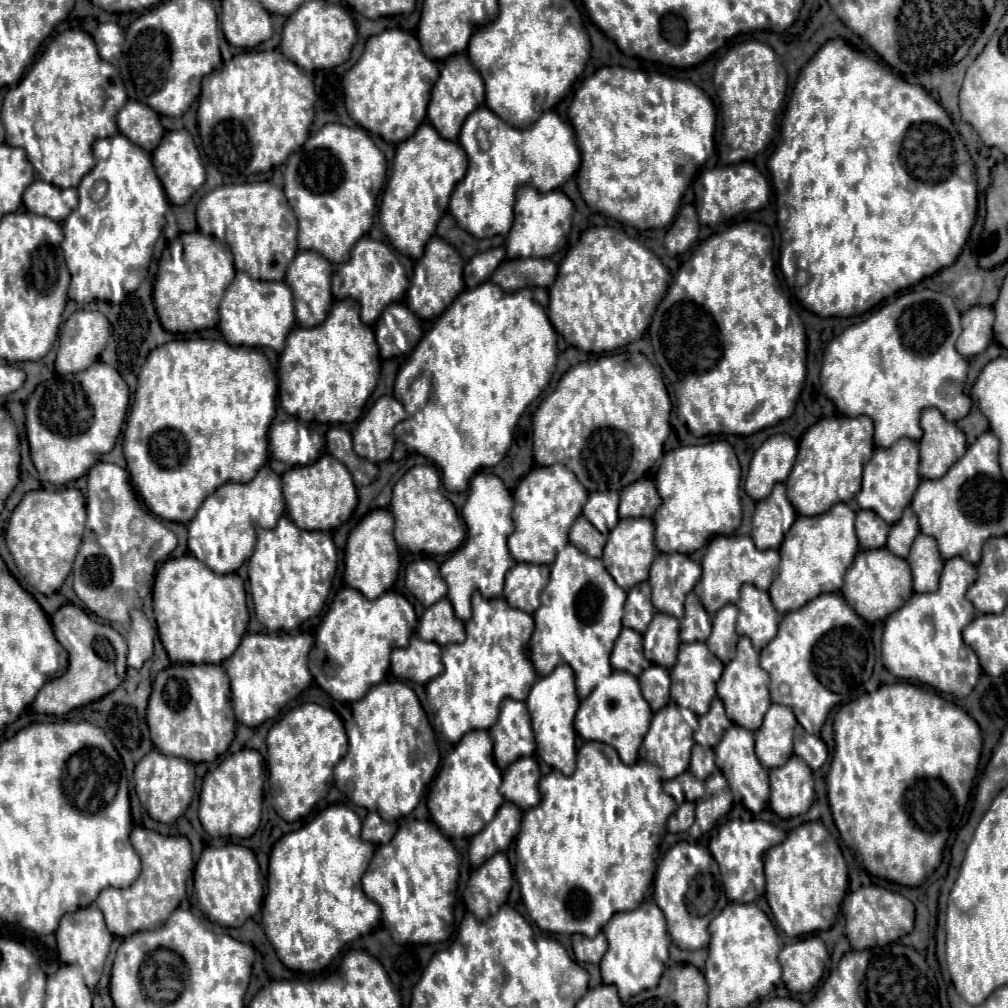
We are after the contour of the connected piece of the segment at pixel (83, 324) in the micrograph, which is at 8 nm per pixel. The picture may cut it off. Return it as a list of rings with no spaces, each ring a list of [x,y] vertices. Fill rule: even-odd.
[[[75,311],[61,327],[57,373],[79,373],[95,363],[109,341],[109,321],[99,311]]]

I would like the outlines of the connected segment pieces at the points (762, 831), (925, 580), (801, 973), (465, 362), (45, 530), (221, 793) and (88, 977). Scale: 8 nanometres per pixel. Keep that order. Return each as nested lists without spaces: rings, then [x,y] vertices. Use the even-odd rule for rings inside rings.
[[[729,819],[719,827],[719,833],[711,839],[709,849],[715,861],[719,863],[723,883],[727,889],[729,901],[735,903],[751,903],[765,893],[765,875],[763,875],[763,855],[769,847],[779,845],[785,839],[785,831],[771,825],[770,822],[743,821],[743,819]]]
[[[919,533],[913,541],[913,549],[907,557],[907,563],[913,571],[913,589],[915,593],[933,593],[939,585],[939,575],[943,569],[943,559],[933,537]]]
[[[807,937],[785,945],[779,953],[779,963],[787,989],[793,993],[811,991],[823,977],[827,957],[825,943],[819,937]]]
[[[483,283],[473,291],[463,291],[435,327],[423,335],[409,361],[397,373],[395,399],[401,399],[407,419],[395,427],[395,437],[411,451],[437,463],[447,491],[465,491],[473,473],[495,467],[505,457],[521,413],[549,385],[555,363],[557,333],[545,309],[533,301],[531,289],[505,295],[497,285]]]
[[[79,489],[59,491],[31,491],[15,507],[7,531],[5,543],[21,575],[43,595],[53,595],[71,573],[73,559],[79,551],[85,527],[85,499]]]
[[[241,749],[233,755],[229,755],[225,761],[221,761],[217,765],[217,769],[209,771],[203,779],[203,787],[201,787],[201,795],[199,795],[199,819],[201,819],[203,829],[211,837],[251,837],[261,823],[263,781],[265,781],[263,757],[255,749]]]
[[[89,905],[85,909],[75,911],[75,913],[67,913],[67,915],[63,915],[61,925],[59,925],[55,935],[57,935],[59,959],[63,963],[67,963],[67,965],[71,965],[71,963],[79,965],[81,973],[85,977],[87,987],[93,991],[95,985],[99,983],[99,977],[101,977],[101,971],[103,971],[103,965],[105,965],[107,953],[109,953],[109,947],[111,947],[111,941],[113,941],[113,935],[105,927],[103,913],[95,905]]]

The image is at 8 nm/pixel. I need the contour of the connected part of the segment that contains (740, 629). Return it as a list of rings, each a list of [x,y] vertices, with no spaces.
[[[743,585],[737,609],[737,633],[747,635],[753,647],[761,651],[777,635],[777,625],[781,619],[781,615],[769,599],[769,593],[753,585]]]

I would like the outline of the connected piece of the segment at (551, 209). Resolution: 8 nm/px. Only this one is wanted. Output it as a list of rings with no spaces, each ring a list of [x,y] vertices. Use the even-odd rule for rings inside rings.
[[[521,187],[515,203],[515,223],[507,237],[507,257],[549,257],[559,251],[563,237],[571,231],[573,203],[563,191],[539,193],[531,187]]]

